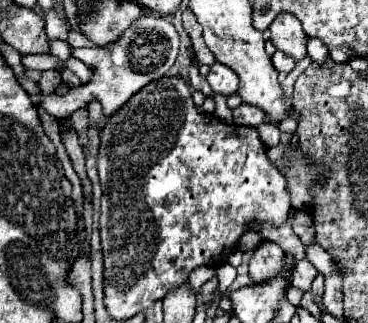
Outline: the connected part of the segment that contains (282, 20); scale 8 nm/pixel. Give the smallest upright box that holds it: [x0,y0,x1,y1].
[268,13,306,59]

